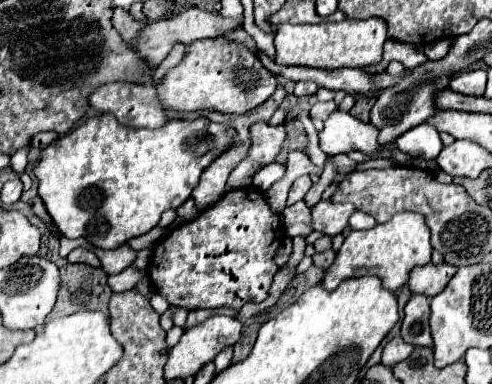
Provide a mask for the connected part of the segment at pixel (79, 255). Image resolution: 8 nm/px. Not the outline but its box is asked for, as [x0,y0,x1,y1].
[67,247,99,267]

